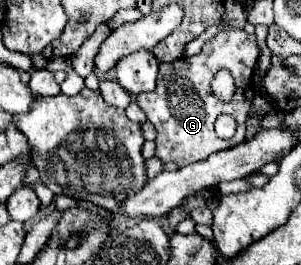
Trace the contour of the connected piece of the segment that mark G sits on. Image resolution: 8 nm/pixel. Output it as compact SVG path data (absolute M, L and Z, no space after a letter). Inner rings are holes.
M229 28L229 30L221 30L211 40L207 40L199 54L177 60L175 64L159 66L157 88L153 92L143 92L137 96L137 104L143 108L149 122L157 130L157 140L155 140L157 158L161 158L163 162L171 160L177 166L189 166L193 162L205 160L211 152L227 150L227 148L233 148L235 142L243 142L245 122L241 120L241 112L249 112L251 108L251 96L253 96L251 72L253 72L257 54L259 54L259 48L253 34L247 34L245 30ZM221 68L233 70L233 78L237 84L235 98L233 102L227 102L227 104L219 102L209 88L209 82ZM223 112L231 114L237 122L237 134L231 140L221 140L213 132L213 122Z

